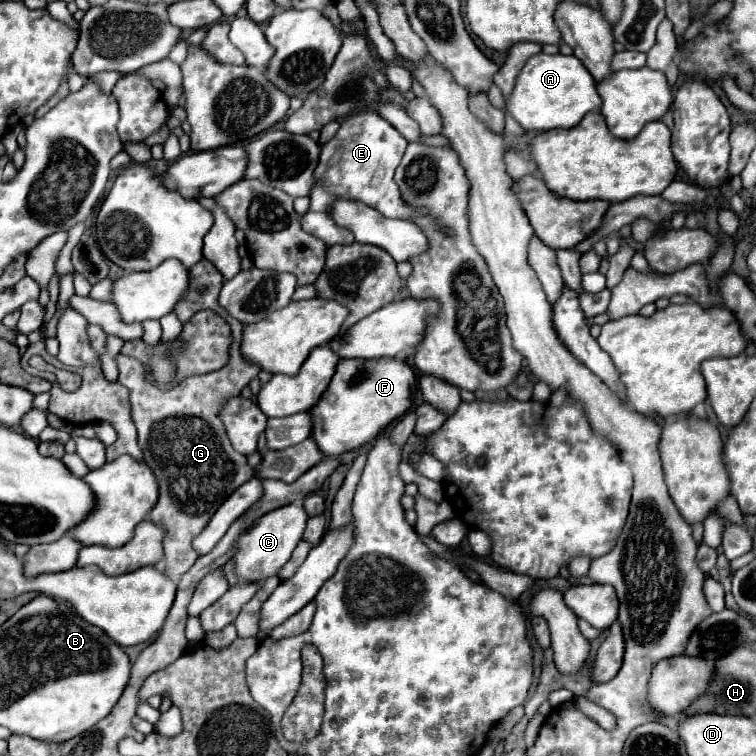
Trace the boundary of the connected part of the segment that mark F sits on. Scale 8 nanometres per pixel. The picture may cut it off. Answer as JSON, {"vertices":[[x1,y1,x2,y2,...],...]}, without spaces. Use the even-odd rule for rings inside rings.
{"vertices":[[384,356,370,360,344,358,340,360,328,390,314,410,310,410,314,420,312,438,326,456,340,456,344,452,358,450,408,412,414,390,416,376,406,360]]}

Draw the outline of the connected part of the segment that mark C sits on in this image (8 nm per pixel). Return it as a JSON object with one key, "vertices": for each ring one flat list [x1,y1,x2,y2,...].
{"vertices":[[288,504,278,510,268,512,266,516,258,518,252,528,248,528,238,538,238,548,232,556,234,572,240,582,254,582,260,584,270,576,276,576,278,570,290,560,296,544,302,540,304,528,306,528,308,514,300,504]]}

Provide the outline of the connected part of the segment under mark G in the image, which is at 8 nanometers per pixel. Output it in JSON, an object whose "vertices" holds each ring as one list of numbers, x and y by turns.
{"vertices":[[202,258,190,268,190,276,190,292,176,304,174,314,182,324,200,310,212,310,222,316,232,328,228,364,208,374,188,376,170,390,160,390,156,382,146,380,146,368,140,360,124,354,116,356,116,364,120,368,120,384,130,390,132,420,138,428,138,444,144,452,144,460,152,466,160,484,160,498,150,512,150,520,162,524,168,530,164,544,164,570,172,580,178,580,196,562,198,554,192,548,192,538,196,532,202,532,204,524,218,510,222,500,230,496,230,492,254,476,246,456,234,452,224,424,218,418,218,410,226,400,238,396,242,388,258,376,260,370,248,364,240,354,242,324,218,304,218,292,224,284,222,274,212,262]]}

